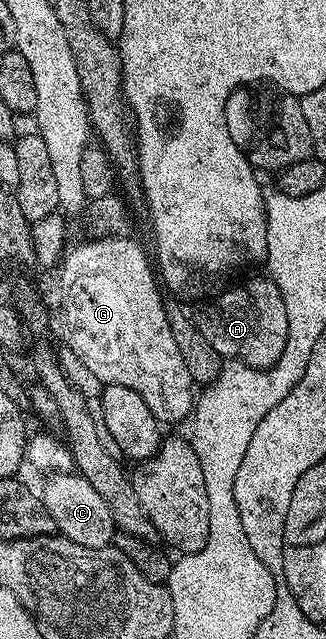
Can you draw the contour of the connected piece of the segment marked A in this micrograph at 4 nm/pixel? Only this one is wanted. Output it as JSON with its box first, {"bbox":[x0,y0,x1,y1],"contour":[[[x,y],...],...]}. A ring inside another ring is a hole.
{"bbox":[194,275,286,370],"contour":[[[261,275],[244,281],[241,285],[232,283],[217,292],[207,303],[199,306],[200,314],[194,320],[198,331],[218,351],[221,359],[243,361],[255,369],[266,370],[276,365],[286,347],[286,303],[282,303],[282,291],[271,277]]]}

